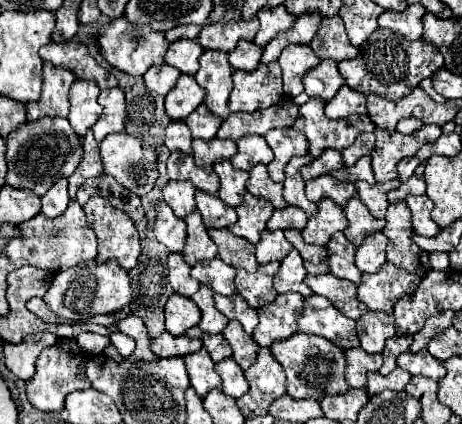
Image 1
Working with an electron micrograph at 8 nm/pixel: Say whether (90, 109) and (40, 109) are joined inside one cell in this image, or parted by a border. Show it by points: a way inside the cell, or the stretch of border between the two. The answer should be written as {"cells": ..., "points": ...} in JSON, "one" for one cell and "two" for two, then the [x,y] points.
{"cells":"two","points":[[67,118],[69,116],[70,111],[70,88],[71,85],[75,82],[76,78]]}

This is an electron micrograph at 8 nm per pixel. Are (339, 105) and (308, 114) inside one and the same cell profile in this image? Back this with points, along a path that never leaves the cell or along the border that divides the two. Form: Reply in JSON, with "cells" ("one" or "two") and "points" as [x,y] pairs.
{"cells":"two","points":[[326,102],[324,112],[325,115],[329,117],[329,119],[337,120],[346,119],[353,115],[368,115]]}

